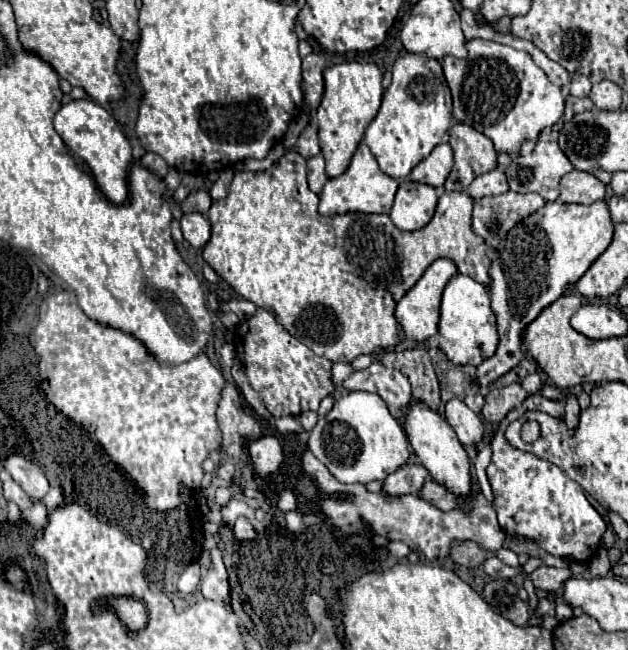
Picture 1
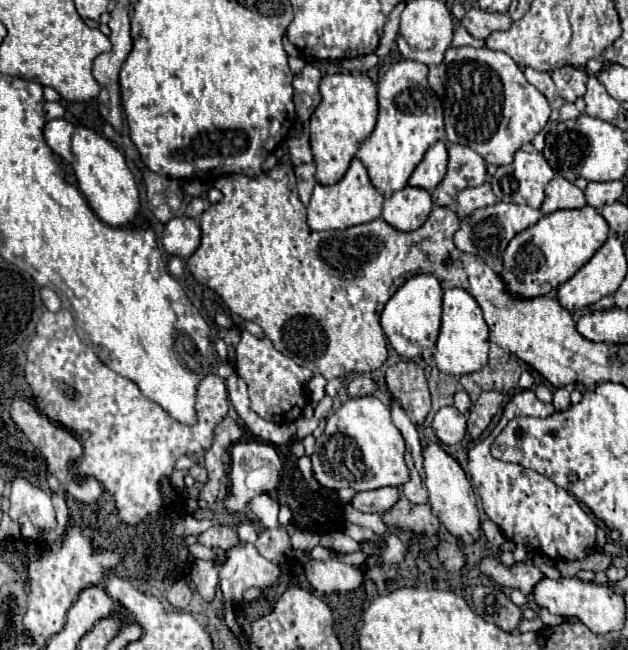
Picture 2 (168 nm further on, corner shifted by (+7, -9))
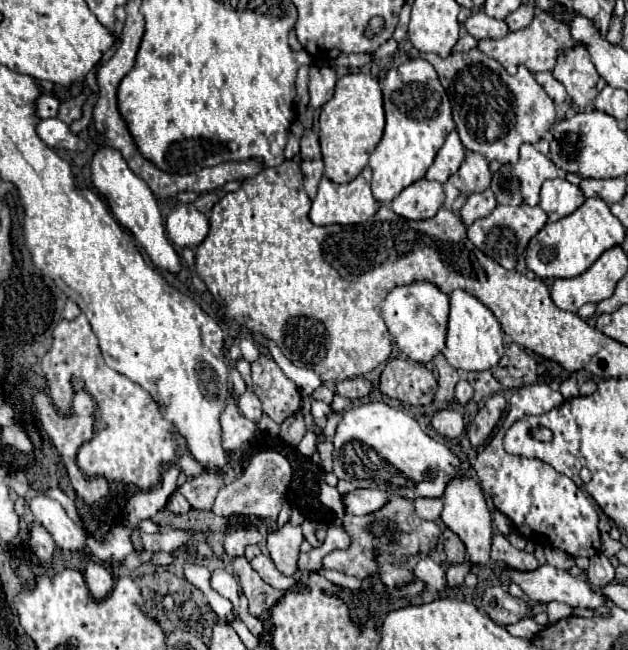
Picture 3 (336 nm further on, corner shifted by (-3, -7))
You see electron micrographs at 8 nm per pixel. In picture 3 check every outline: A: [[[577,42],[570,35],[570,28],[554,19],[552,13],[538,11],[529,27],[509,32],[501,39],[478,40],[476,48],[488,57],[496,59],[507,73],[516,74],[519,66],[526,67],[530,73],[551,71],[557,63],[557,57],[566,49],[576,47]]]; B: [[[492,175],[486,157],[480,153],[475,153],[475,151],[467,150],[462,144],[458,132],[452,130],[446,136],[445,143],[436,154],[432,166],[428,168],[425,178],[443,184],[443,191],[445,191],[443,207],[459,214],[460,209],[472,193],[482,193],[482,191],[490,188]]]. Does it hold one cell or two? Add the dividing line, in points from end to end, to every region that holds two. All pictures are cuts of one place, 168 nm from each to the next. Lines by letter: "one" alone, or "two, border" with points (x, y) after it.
A: one
B: two, border (467, 150), (455, 172), (443, 184)

